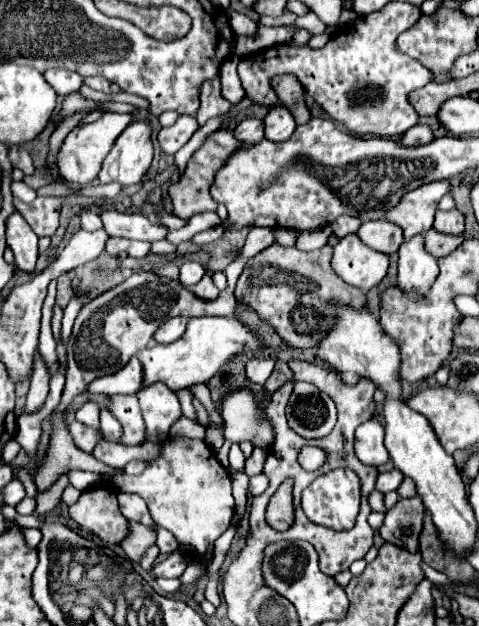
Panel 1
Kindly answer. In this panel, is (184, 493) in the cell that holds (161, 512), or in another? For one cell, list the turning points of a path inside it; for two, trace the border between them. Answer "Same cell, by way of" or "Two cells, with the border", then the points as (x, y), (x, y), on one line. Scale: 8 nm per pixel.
Same cell, by way of (171, 507)

